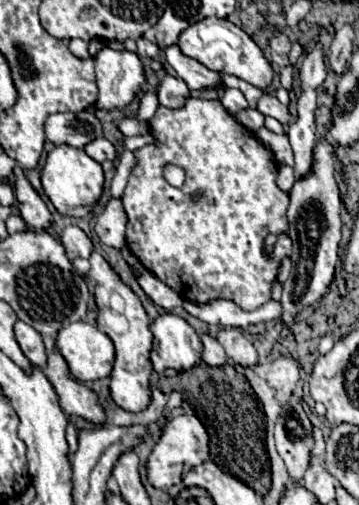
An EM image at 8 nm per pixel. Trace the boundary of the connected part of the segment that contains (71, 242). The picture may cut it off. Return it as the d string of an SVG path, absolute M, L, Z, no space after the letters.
M76 225L66 227L66 229L62 231L62 235L60 235L60 241L62 241L62 245L66 247L66 255L68 255L70 261L76 259L76 257L88 259L90 253L94 251L92 241L88 239L88 235L86 235L80 227L76 227Z

